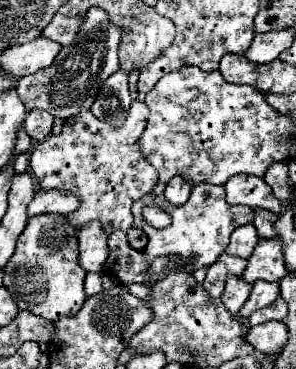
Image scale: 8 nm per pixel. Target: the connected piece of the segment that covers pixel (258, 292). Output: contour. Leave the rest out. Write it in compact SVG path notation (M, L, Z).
M264 280L254 282L254 288L252 288L252 292L248 296L248 302L244 302L244 306L240 310L240 316L248 318L252 312L272 304L278 296L280 296L280 290L278 290L276 282L264 282Z

